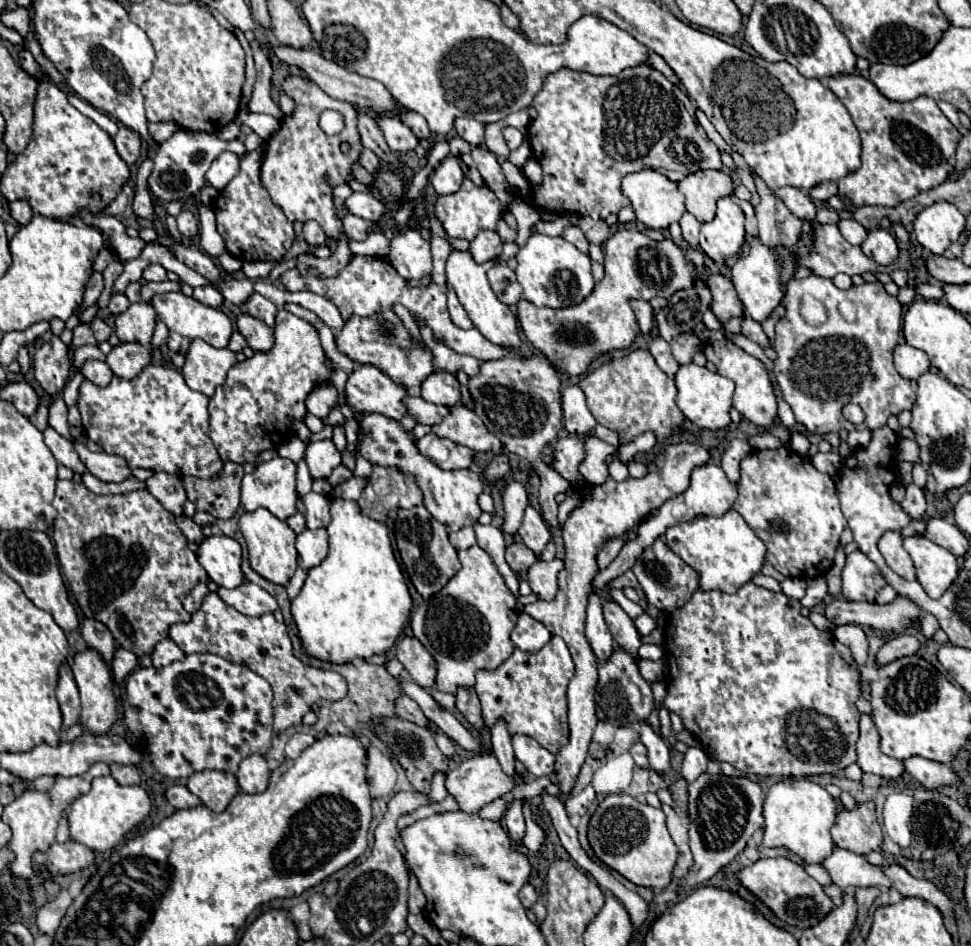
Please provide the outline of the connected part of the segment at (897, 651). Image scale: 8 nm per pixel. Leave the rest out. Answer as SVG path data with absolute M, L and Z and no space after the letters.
M901 633L901 635L895 635L893 639L885 641L883 647L879 649L875 661L877 661L877 667L883 667L887 663L893 663L895 659L899 657L907 657L907 655L913 655L917 653L919 649L919 641L913 637L913 635L907 635L907 633Z

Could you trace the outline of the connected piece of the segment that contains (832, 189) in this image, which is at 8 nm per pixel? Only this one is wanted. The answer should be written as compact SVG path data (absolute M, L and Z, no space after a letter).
M823 181L819 185L815 185L813 189L809 189L809 197L811 199L819 199L819 201L827 201L829 197L837 195L837 183L835 181Z

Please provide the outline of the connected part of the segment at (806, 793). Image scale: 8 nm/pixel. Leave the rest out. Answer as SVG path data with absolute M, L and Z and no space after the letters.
M795 779L795 781L777 781L769 787L765 803L763 803L763 817L765 817L765 833L763 845L765 847L785 847L791 853L799 855L805 863L819 863L835 843L831 841L831 827L835 823L837 803L825 791L825 787L809 781L809 779Z

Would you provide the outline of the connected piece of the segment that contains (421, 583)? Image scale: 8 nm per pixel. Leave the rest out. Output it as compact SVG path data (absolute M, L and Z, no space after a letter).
M423 505L399 509L393 533L407 575L423 599L429 599L431 595L439 593L439 589L443 589L443 585L447 585L447 581L459 571L457 551L447 539L447 529L435 517L431 517L431 513Z

